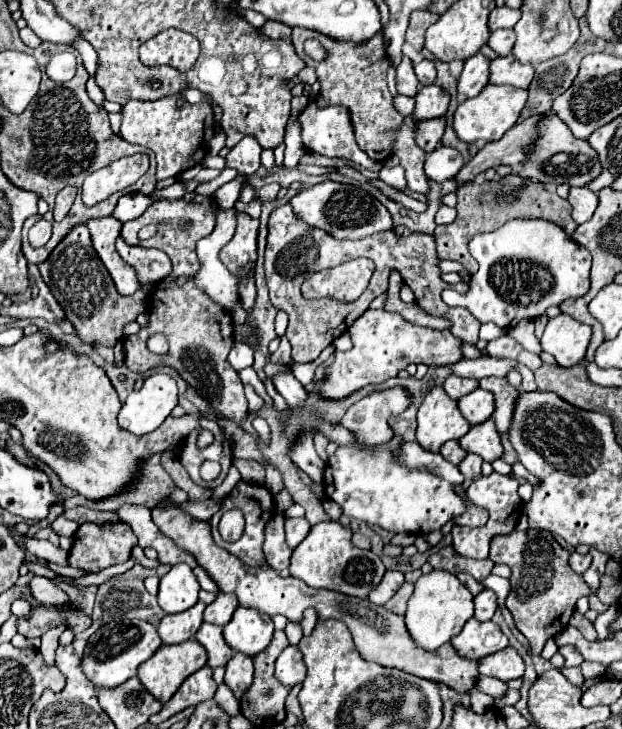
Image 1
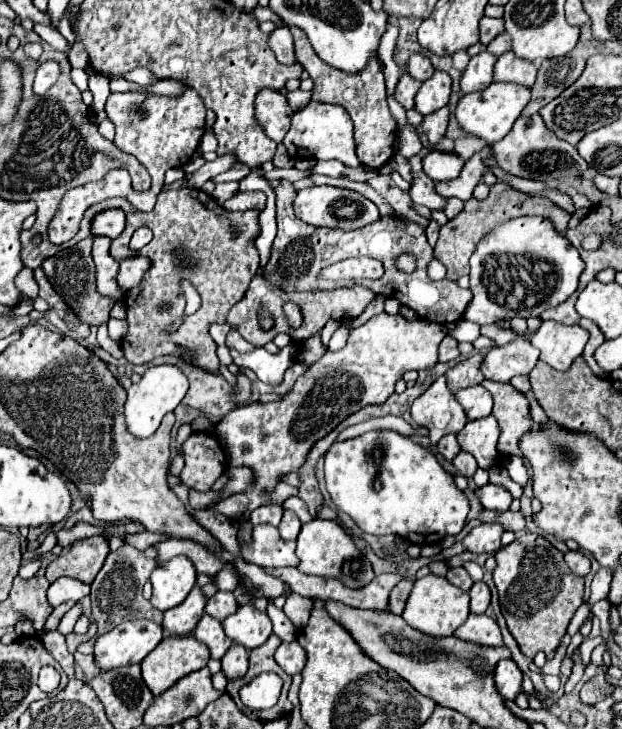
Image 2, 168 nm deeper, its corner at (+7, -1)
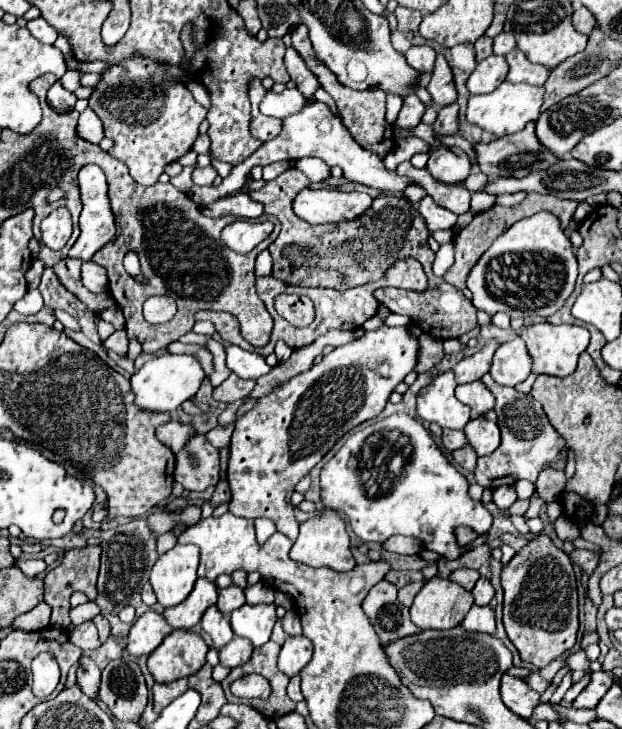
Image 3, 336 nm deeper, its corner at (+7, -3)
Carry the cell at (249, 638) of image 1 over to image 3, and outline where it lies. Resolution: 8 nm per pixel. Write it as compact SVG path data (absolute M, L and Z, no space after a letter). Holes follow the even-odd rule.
M245 603L231 613L231 629L235 635L245 637L253 647L261 647L269 641L273 625L277 621L275 605L249 605Z

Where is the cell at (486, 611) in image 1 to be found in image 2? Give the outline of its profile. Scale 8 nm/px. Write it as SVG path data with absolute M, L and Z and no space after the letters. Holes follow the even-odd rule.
M477 581L469 589L469 597L471 597L471 611L473 613L485 613L485 609L489 607L489 601L491 601L491 591L485 585L485 581Z

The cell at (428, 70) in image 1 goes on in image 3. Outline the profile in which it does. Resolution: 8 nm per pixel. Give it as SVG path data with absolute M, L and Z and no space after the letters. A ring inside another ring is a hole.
M421 45L421 47L411 47L407 53L407 63L421 75L429 75L433 71L435 65L435 51L429 45Z

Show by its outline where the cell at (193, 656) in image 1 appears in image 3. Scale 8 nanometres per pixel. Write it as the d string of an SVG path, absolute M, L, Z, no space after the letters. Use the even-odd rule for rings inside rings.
M173 631L149 655L147 669L157 683L171 683L193 675L205 665L207 643L193 631Z

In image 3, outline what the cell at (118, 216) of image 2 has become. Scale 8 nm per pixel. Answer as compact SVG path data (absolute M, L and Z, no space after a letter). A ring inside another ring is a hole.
M85 165L79 171L79 187L81 187L81 201L83 201L83 211L79 219L81 235L75 241L75 245L69 251L69 257L79 257L79 259L91 259L101 247L105 247L113 237L115 237L115 217L111 213L108 198L108 185L103 171L97 165Z

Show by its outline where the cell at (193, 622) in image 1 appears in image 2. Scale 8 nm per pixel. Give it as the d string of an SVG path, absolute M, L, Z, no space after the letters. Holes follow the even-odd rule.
M193 587L191 595L177 607L165 611L163 629L169 635L187 635L195 629L195 623L203 617L207 597L203 595L201 587Z

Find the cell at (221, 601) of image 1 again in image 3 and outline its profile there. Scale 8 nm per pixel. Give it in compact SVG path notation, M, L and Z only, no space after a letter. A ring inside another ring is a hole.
M229 585L227 589L219 591L219 599L217 599L217 609L227 617L231 611L239 609L245 603L245 593L241 587L237 585Z

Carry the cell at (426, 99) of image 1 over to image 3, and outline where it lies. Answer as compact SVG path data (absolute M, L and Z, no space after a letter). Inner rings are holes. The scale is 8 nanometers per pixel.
M437 55L435 61L435 69L431 75L431 81L427 85L427 91L431 95L431 103L441 109L451 105L457 99L457 91L455 91L455 83L453 83L453 75L451 75L451 67L447 65L443 55Z

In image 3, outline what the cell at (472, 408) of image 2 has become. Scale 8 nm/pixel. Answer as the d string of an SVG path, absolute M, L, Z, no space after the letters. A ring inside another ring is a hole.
M481 381L457 385L455 395L457 395L457 399L461 403L465 403L465 405L471 407L473 417L485 415L485 413L489 413L495 407L495 397L491 395L491 391Z

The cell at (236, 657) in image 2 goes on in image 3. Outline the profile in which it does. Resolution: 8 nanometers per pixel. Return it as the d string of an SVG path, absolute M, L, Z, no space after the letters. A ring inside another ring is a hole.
M235 637L229 645L225 645L219 651L219 659L221 659L221 665L225 665L229 669L235 669L235 667L245 665L249 661L251 653L253 653L253 645L247 639Z

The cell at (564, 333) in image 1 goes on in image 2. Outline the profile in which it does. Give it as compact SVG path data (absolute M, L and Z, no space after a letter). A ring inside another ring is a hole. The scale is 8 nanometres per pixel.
M543 321L531 335L533 347L541 351L539 359L557 371L567 371L571 363L583 353L589 333L579 325L559 325Z

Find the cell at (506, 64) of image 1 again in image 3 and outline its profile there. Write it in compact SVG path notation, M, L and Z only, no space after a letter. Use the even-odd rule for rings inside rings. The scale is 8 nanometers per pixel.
M513 49L505 59L509 63L509 73L507 73L509 83L543 85L545 79L549 77L549 69L545 65L531 63L519 49Z

